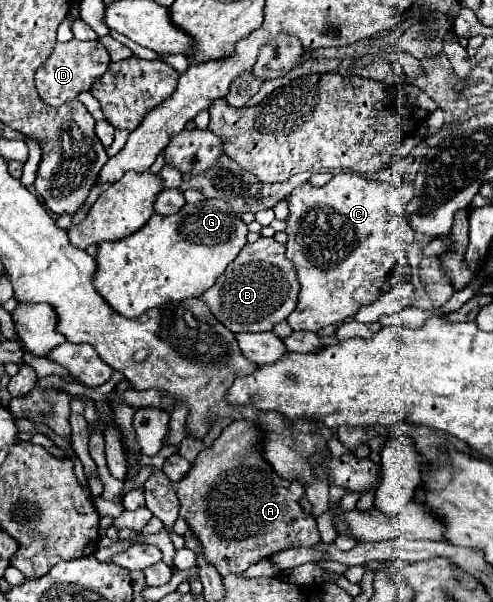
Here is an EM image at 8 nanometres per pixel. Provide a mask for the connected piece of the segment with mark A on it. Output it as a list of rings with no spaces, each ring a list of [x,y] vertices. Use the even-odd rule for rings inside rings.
[[[232,421],[220,437],[194,459],[192,469],[180,481],[172,483],[180,501],[180,517],[186,519],[200,539],[206,561],[214,565],[222,577],[242,573],[274,553],[302,545],[314,549],[320,543],[316,519],[300,505],[306,493],[304,485],[280,479],[260,457],[258,441],[260,431],[256,425]]]

